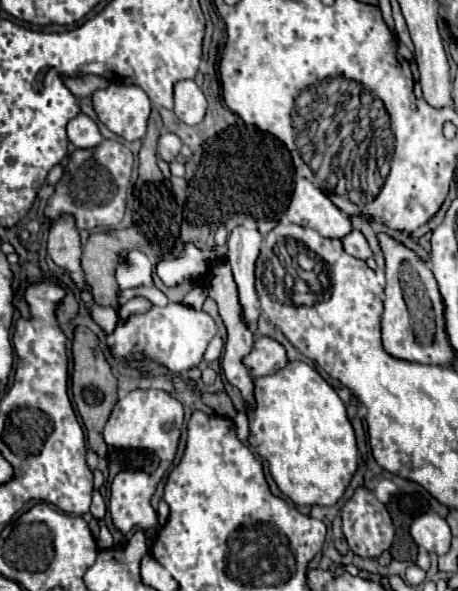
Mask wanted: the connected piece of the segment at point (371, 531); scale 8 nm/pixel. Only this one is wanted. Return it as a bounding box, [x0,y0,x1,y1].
[341,487,395,559]

